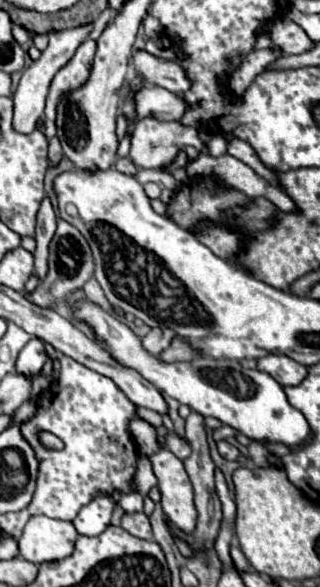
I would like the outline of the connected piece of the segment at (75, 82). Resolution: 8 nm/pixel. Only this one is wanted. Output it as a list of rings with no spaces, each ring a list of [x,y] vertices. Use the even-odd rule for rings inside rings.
[[[86,39],[86,43],[78,47],[74,59],[66,67],[62,67],[52,79],[50,93],[46,99],[46,115],[44,115],[44,135],[48,139],[48,161],[52,167],[56,167],[62,159],[62,147],[56,135],[56,107],[64,95],[80,89],[88,81],[94,51],[96,51],[96,41]]]

